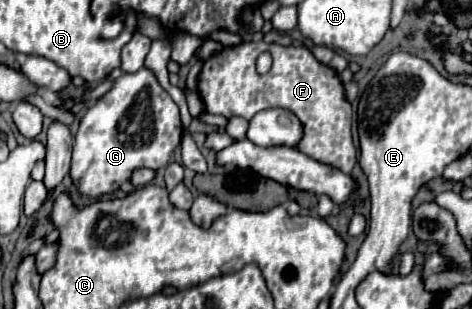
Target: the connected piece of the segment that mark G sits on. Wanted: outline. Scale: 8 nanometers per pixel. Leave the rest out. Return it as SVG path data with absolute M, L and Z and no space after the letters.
M141 68L135 74L123 74L81 118L73 144L71 180L79 194L91 200L115 194L135 170L165 168L181 142L181 132L179 106L159 86L153 72Z

